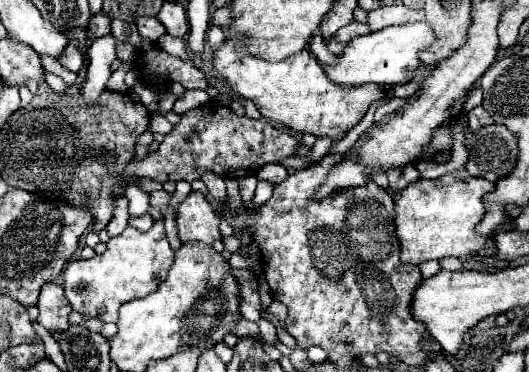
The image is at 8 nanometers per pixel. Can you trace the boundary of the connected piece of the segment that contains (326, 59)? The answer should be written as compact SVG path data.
M320 28L315 31L315 36L309 43L310 51L317 58L317 61L323 65L333 65L337 60L337 56L329 51L323 37L321 35Z

